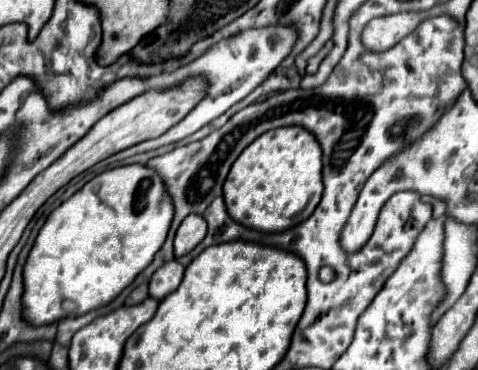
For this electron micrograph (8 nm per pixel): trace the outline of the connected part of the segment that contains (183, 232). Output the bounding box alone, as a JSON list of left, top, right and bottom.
[175,214,207,258]

